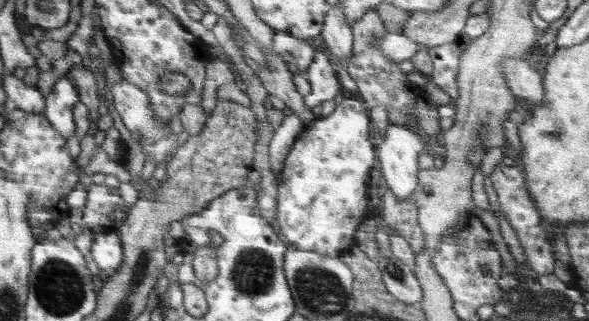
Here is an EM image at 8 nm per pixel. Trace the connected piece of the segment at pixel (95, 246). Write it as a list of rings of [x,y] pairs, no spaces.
[[[115,232],[94,233],[91,244],[91,259],[107,277],[115,276],[122,267],[124,252],[120,236]]]

